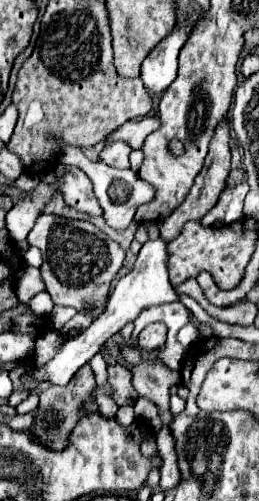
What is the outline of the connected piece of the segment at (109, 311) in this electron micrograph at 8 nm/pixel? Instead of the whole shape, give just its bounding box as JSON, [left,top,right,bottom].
[22,240,178,394]

